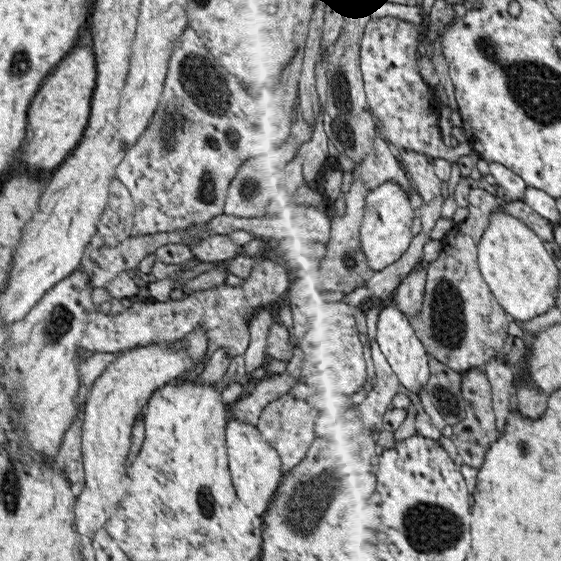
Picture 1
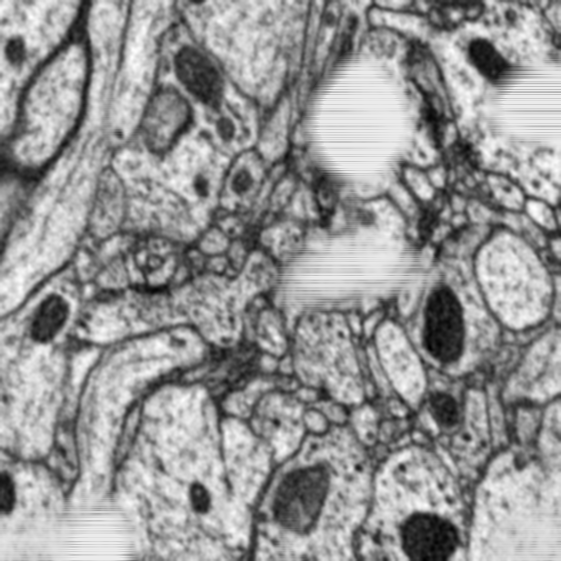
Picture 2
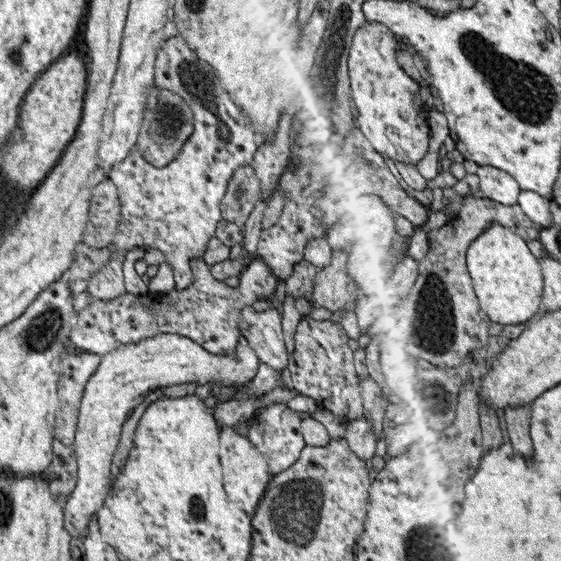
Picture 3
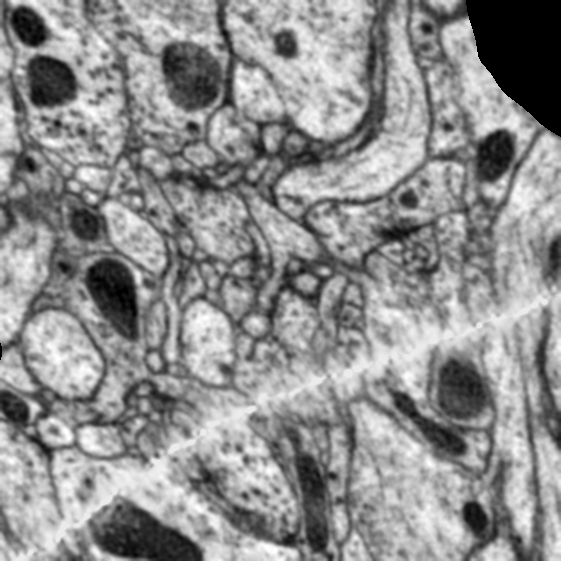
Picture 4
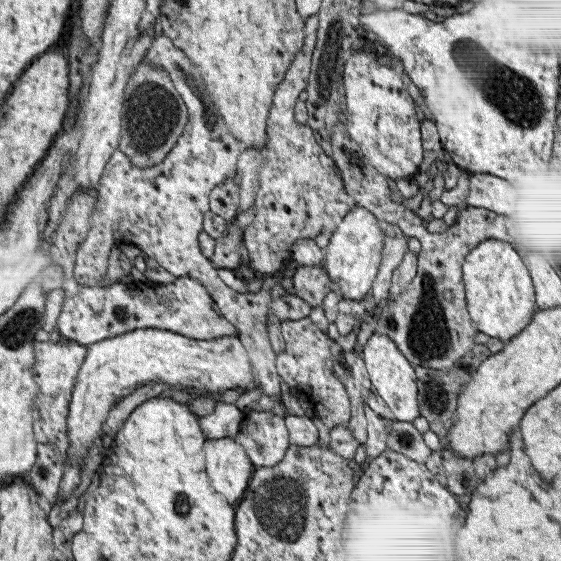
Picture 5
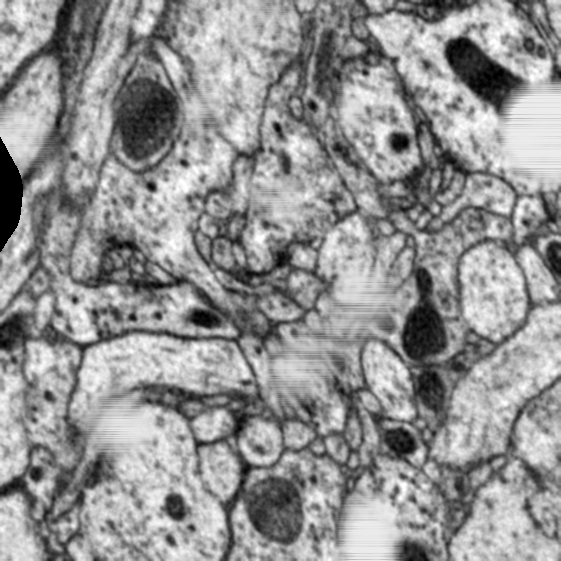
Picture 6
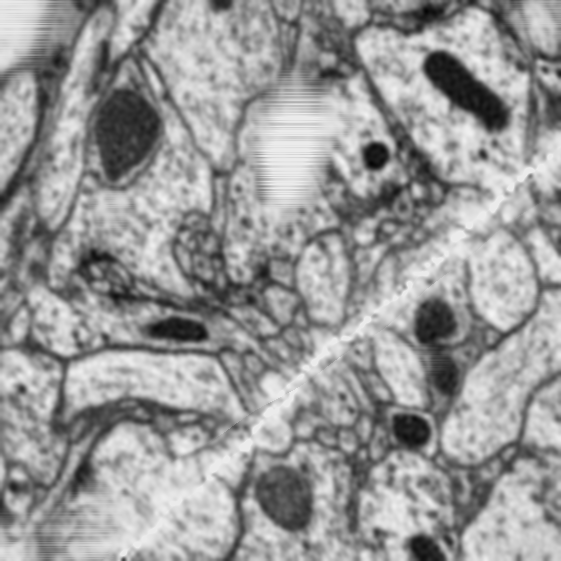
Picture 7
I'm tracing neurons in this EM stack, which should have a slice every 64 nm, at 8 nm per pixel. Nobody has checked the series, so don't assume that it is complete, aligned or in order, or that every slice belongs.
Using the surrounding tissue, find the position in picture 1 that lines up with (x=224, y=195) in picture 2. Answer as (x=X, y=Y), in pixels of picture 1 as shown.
(x=225, y=204)

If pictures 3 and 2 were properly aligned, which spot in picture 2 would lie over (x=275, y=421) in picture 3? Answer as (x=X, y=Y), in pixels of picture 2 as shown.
(x=271, y=413)

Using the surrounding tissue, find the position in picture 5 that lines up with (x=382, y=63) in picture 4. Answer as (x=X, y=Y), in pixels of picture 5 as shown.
(x=103, y=451)

